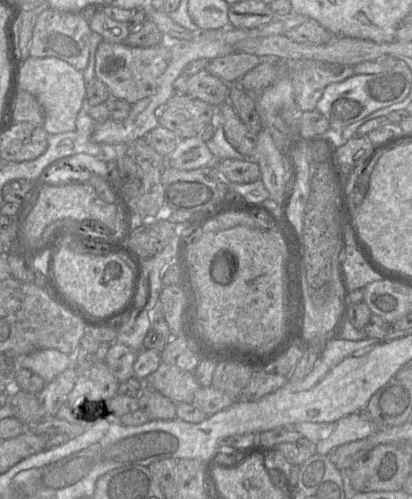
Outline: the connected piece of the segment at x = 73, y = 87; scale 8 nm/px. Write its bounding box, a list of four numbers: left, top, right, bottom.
[19,57,86,134]

